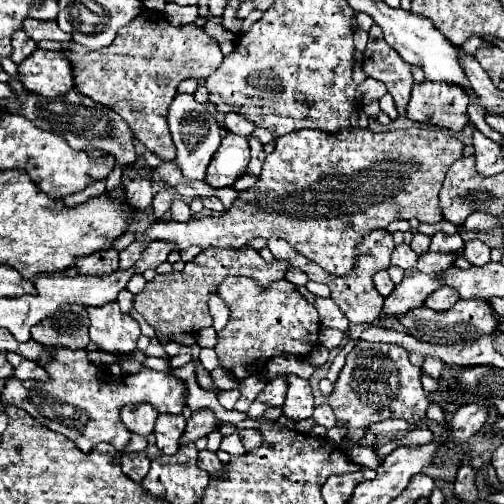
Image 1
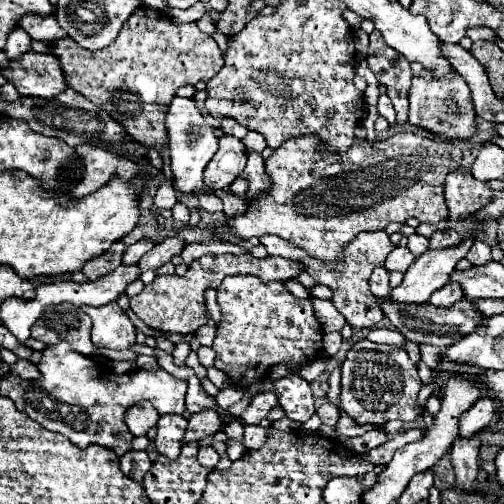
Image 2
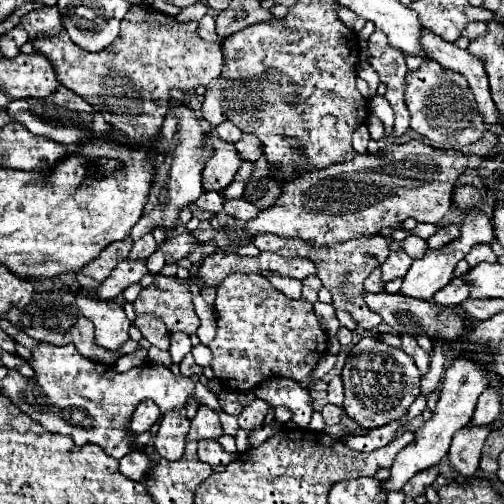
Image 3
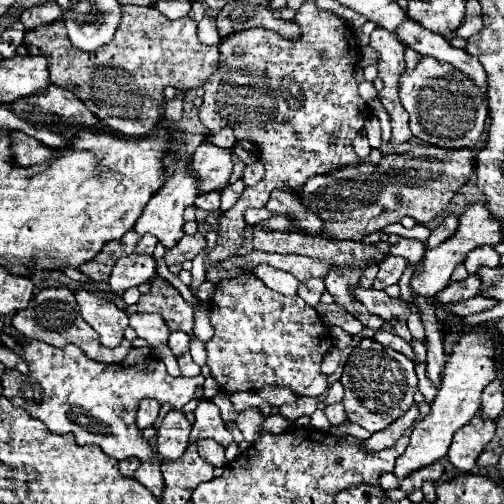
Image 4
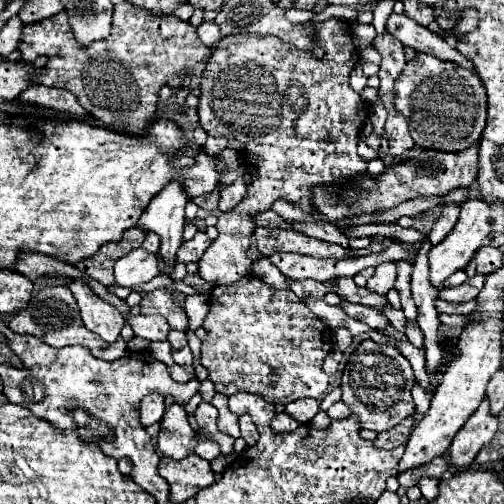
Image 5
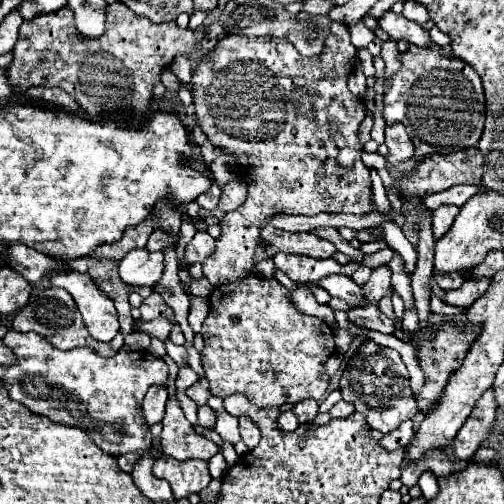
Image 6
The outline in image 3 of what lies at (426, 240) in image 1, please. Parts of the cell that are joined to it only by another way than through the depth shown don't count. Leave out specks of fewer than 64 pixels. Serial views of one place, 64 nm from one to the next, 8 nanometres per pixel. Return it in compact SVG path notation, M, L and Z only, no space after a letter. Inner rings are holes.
M408 236L408 238L404 240L402 248L404 248L404 252L406 252L410 258L414 258L414 260L420 258L420 256L424 256L424 252L428 250L426 240L422 240L422 238L418 238L418 236Z

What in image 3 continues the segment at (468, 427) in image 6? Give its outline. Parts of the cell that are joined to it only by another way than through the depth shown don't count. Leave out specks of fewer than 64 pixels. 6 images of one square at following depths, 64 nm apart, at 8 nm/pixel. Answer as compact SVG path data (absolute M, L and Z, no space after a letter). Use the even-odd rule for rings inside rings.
M492 426L462 428L452 438L448 460L462 478L468 480L476 474L478 462L480 462L480 456L482 456L480 450L482 450L482 444L484 444L486 436L490 434L490 430L492 430Z

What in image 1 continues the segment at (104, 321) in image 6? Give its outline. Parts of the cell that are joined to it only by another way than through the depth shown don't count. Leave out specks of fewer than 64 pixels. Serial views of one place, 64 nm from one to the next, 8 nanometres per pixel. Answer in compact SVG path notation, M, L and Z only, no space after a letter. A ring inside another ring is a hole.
M108 302L96 308L90 306L88 316L90 340L98 346L98 350L126 358L136 350L140 326L130 314L120 312L116 302Z

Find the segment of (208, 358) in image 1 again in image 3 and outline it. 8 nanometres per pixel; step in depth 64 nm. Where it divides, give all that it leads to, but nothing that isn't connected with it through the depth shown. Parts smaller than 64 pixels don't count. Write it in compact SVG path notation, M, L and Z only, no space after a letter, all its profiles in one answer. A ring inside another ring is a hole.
M198 344L198 346L192 348L192 354L194 354L196 364L200 364L200 366L210 366L210 362L212 362L212 352L210 352L208 346Z

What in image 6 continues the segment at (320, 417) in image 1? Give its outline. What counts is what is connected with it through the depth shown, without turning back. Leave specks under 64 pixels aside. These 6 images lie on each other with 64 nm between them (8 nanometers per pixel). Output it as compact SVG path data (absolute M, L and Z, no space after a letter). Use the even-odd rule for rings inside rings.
M340 400L338 404L334 404L334 406L330 408L330 416L332 416L332 418L346 418L346 416L350 416L352 412L354 412L352 404L348 404L348 402L344 402L344 400Z

